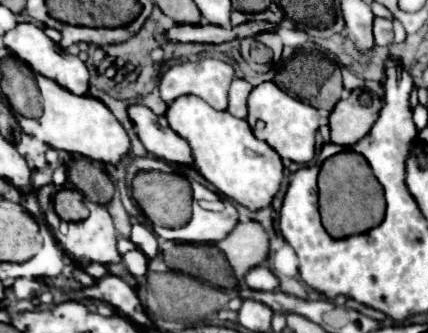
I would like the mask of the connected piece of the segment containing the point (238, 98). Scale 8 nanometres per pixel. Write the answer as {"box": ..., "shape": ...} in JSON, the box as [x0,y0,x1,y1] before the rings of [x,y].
{"box":[228,79,252,117],"shape":[[[234,79],[230,85],[230,105],[228,105],[228,113],[232,113],[234,117],[246,117],[248,109],[246,109],[246,99],[252,91],[252,85],[244,79]]]}

